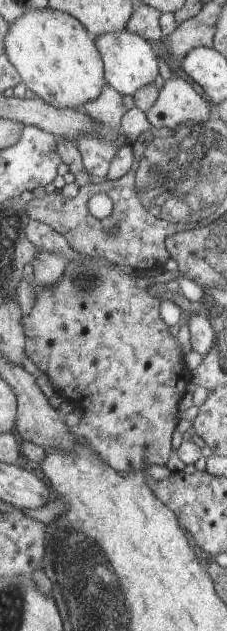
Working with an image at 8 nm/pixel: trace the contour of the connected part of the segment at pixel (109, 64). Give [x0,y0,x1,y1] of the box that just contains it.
[95,29,160,96]

